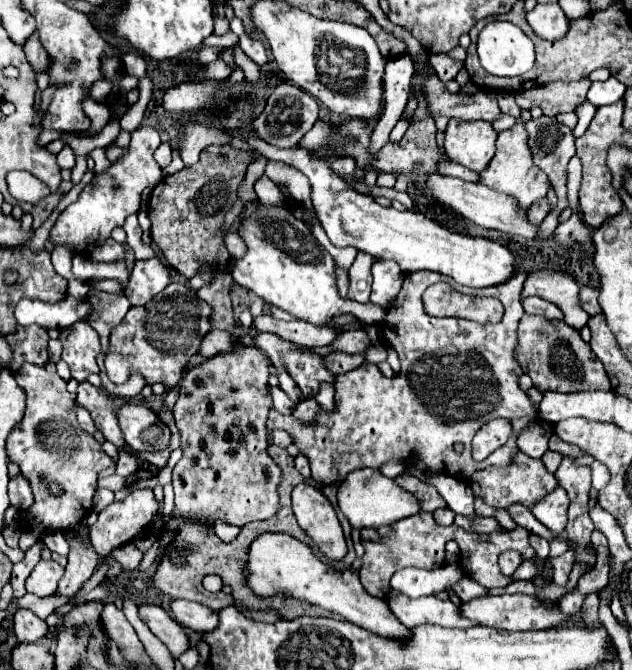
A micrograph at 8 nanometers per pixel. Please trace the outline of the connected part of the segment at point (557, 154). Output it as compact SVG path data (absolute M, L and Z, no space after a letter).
M540 116L540 118L530 118L528 122L524 122L524 128L528 132L528 146L532 148L532 158L534 158L534 164L546 172L546 176L550 178L552 182L552 188L558 196L558 206L544 218L544 222L540 224L540 236L538 240L544 242L558 226L558 214L568 206L568 200L566 200L566 164L568 160L576 154L574 150L574 136L572 136L572 130L566 128L564 124L560 124L556 118L550 118L550 116Z

